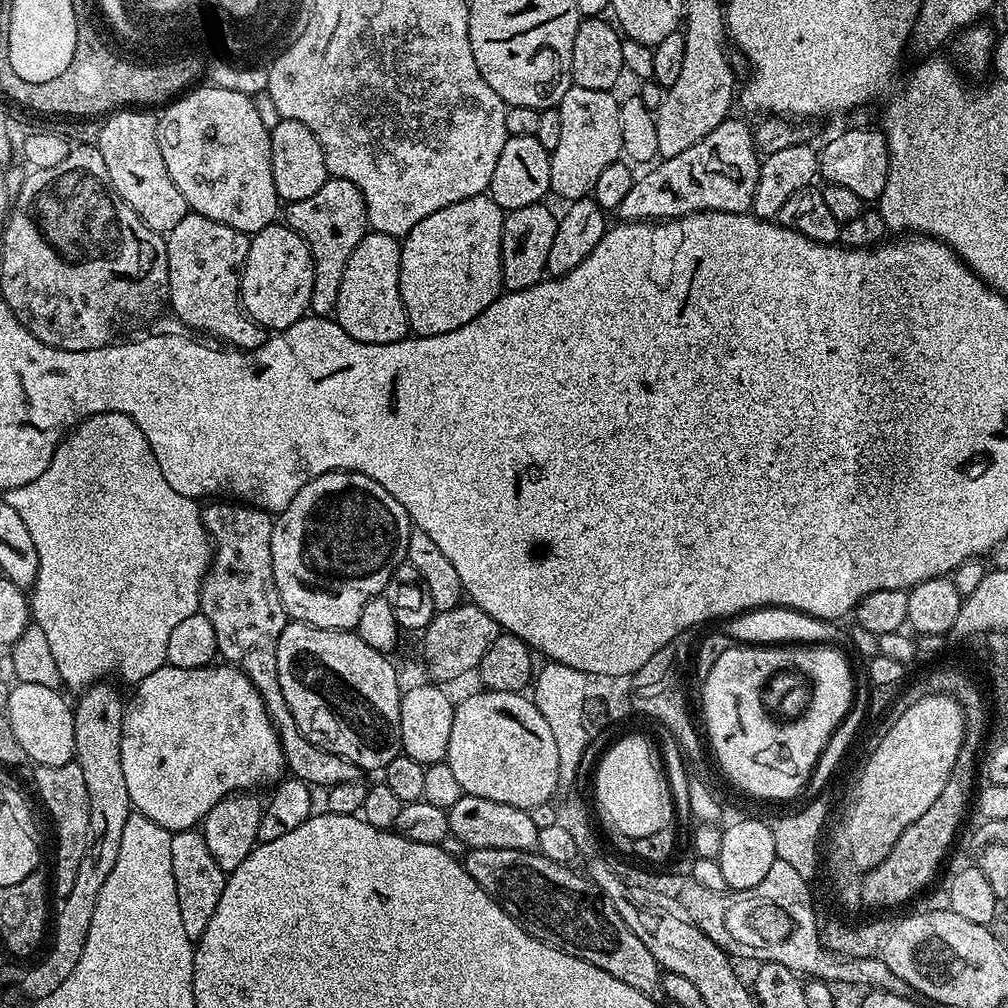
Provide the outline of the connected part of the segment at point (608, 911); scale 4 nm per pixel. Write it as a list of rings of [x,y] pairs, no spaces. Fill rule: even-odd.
[[[470,848],[463,854],[462,863],[470,878],[474,878],[474,882],[478,882],[478,886],[482,886],[482,890],[486,890],[486,894],[490,894],[490,898],[494,898],[494,902],[498,902],[498,906],[502,906],[502,910],[506,910],[506,914],[510,914],[510,918],[514,918],[514,922],[518,922],[534,938],[553,944],[566,954],[582,958],[606,970],[606,974],[614,974],[618,982],[628,980],[628,964],[632,964],[632,960],[655,960],[654,954],[642,946],[638,934],[622,922],[612,903],[594,887],[587,875],[580,873],[579,876],[575,867],[550,862],[550,858],[537,851]]]

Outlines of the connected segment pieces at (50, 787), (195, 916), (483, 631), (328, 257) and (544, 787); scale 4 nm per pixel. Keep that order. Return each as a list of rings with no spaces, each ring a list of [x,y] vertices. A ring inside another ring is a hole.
[[[76,763],[71,764],[63,764],[62,766],[46,766],[45,764],[39,765],[35,769],[36,773],[33,774],[32,780],[36,783],[36,792],[40,795],[40,800],[44,803],[44,808],[46,811],[52,815],[52,824],[56,827],[56,865],[52,868],[52,884],[51,887],[54,889],[56,887],[57,897],[63,898],[66,894],[70,894],[70,889],[74,886],[74,877],[78,874],[78,865],[81,864],[82,858],[86,854],[86,850],[88,849],[88,835],[90,834],[90,794],[86,794],[86,777],[82,775],[82,766],[78,766]]]
[[[200,830],[172,833],[170,866],[174,866],[174,886],[178,890],[182,926],[195,942],[199,940],[202,930],[206,930],[206,922],[210,922],[210,917],[218,906],[218,898],[222,898],[226,873],[218,866],[218,862],[214,862],[214,856],[206,847],[204,833]]]
[[[461,602],[453,610],[437,612],[422,633],[422,654],[429,679],[447,684],[479,667],[489,646],[502,634],[500,624],[490,614],[471,602]]]
[[[330,178],[312,197],[288,204],[283,209],[282,220],[304,239],[312,255],[314,286],[308,303],[311,315],[331,317],[336,310],[338,290],[342,290],[346,262],[350,262],[354,246],[358,246],[370,230],[368,211],[358,186],[354,186],[354,182]]]
[[[479,690],[473,696],[468,696],[464,701],[455,705],[456,713],[454,714],[454,726],[450,726],[450,746],[448,747],[448,755],[446,763],[450,766],[450,770],[454,770],[454,774],[458,777],[458,783],[462,785],[462,790],[470,796],[478,798],[490,798],[490,802],[506,802],[506,806],[518,806],[531,810],[534,806],[542,806],[549,803],[553,799],[556,788],[561,787],[558,778],[558,742],[554,742],[554,733],[550,731],[550,726],[546,722],[546,718],[542,718],[542,714],[538,710],[538,706],[527,695],[518,692],[494,692],[491,690]]]

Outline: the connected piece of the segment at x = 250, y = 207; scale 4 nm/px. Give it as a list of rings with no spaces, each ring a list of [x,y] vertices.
[[[200,87],[185,91],[161,111],[164,113],[159,113],[158,150],[162,150],[166,170],[170,170],[174,186],[182,190],[191,211],[234,226],[239,232],[258,233],[277,219],[282,208],[270,170],[270,130],[262,126],[253,97]]]

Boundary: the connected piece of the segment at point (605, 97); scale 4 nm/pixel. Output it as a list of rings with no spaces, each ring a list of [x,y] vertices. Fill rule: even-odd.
[[[568,88],[558,105],[562,118],[562,135],[550,154],[550,189],[564,202],[592,196],[602,170],[617,163],[622,156],[622,126],[618,126],[620,100],[612,92]]]

